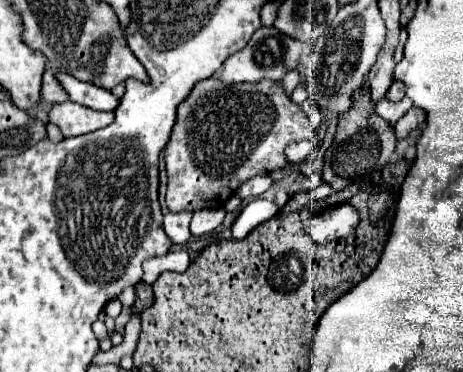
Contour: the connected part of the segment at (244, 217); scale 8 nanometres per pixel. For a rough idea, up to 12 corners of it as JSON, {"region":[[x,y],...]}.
{"region":[[254,199],[232,223],[232,237],[244,239],[254,227],[272,219],[278,205]]}

